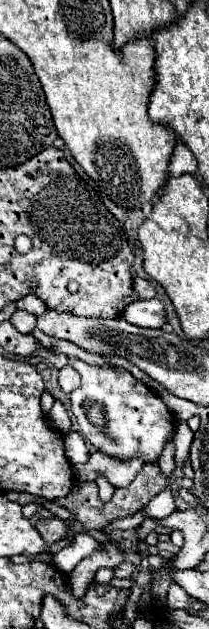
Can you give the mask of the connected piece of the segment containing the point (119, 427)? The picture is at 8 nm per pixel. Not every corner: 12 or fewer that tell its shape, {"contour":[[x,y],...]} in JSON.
{"contour":[[69,364],[79,434],[157,464],[175,424],[125,368]]}

